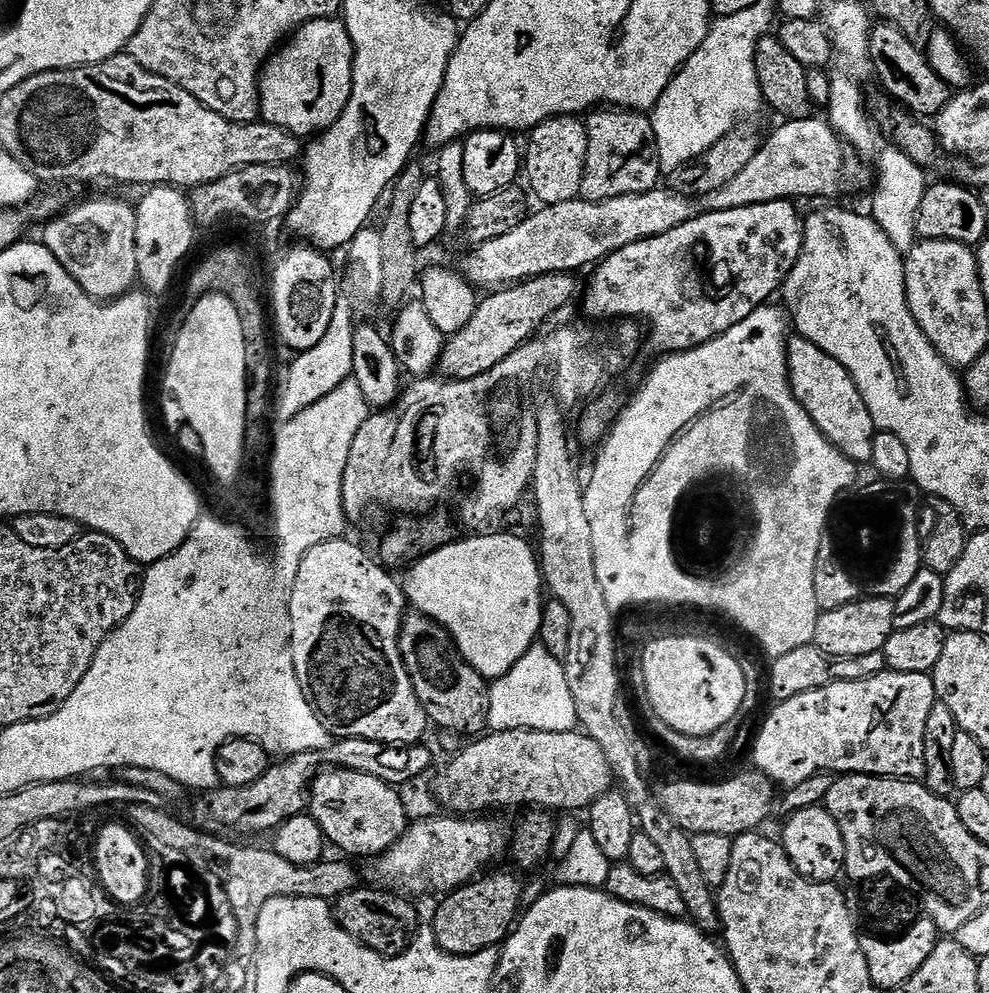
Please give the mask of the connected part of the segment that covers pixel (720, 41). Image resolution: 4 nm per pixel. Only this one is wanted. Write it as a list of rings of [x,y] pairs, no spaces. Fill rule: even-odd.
[[[743,10],[713,19],[706,38],[690,54],[679,72],[666,86],[650,115],[658,142],[661,173],[670,173],[699,159],[723,136],[737,127],[739,120],[762,108],[758,74],[755,70],[757,41],[752,40],[750,12]]]

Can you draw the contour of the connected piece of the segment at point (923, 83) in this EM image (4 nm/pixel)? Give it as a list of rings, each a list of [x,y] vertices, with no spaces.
[[[890,23],[877,25],[868,34],[868,53],[873,73],[880,78],[885,93],[909,113],[920,118],[934,118],[951,100],[952,89],[930,66],[927,55],[916,48],[917,41]]]

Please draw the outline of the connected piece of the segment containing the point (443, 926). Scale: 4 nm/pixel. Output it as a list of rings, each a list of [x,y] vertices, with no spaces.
[[[491,872],[484,874],[489,876],[481,875],[471,884],[455,888],[441,899],[444,901],[437,906],[436,917],[430,920],[441,950],[452,956],[470,956],[503,945],[508,939],[522,912],[520,899],[524,888],[519,878],[508,872]]]

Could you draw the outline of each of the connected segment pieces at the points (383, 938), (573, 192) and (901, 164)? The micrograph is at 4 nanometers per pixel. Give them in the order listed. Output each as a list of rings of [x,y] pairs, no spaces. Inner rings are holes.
[[[361,886],[341,896],[334,904],[336,921],[360,944],[384,956],[400,956],[412,944],[422,919],[407,895],[397,894],[383,887],[367,888]]]
[[[554,116],[531,129],[529,136],[532,137],[522,156],[522,168],[526,176],[528,172],[531,195],[535,199],[537,196],[541,205],[577,199],[586,170],[586,146],[590,143],[587,123],[576,116]]]
[[[886,144],[879,149],[878,182],[872,198],[870,215],[875,223],[882,227],[890,242],[902,254],[909,252],[918,242],[917,212],[919,203],[928,185],[925,169],[920,168],[906,153],[893,144]]]

